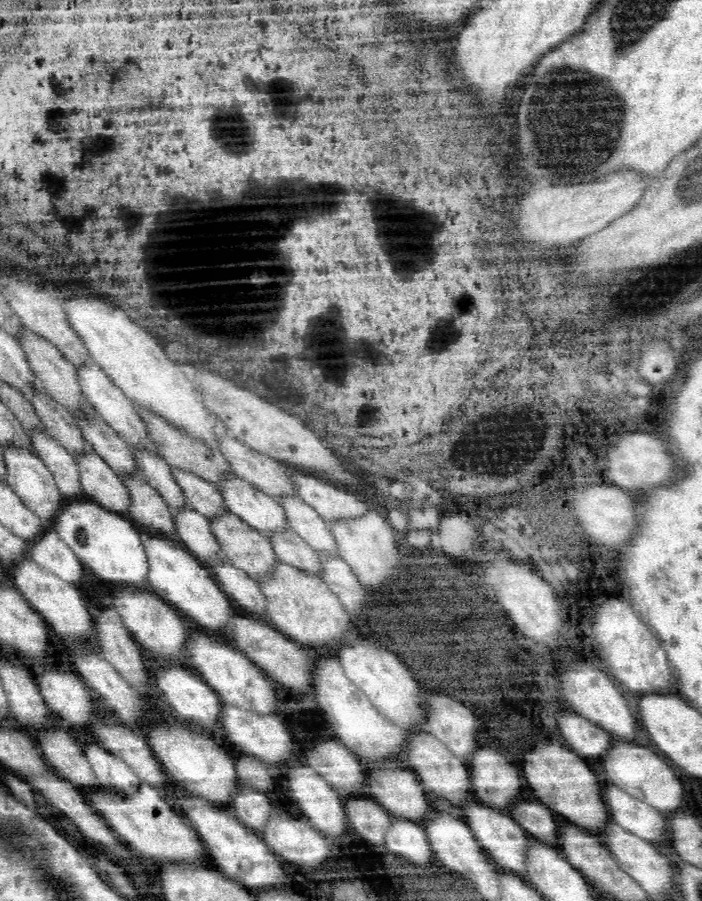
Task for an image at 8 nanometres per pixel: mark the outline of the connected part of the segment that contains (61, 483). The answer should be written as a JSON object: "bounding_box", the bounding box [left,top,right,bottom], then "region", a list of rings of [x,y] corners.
{"bounding_box":[29,432,84,500],"region":[[[32,432],[29,436],[36,456],[45,463],[67,500],[84,497],[75,458],[45,432]]]}

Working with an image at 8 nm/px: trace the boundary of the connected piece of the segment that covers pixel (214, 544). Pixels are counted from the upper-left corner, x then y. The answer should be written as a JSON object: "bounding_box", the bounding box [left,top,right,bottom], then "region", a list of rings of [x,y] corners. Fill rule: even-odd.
{"bounding_box":[173,507,226,566],"region":[[[188,507],[176,510],[173,519],[179,540],[204,566],[226,559],[225,552],[212,534],[208,518]]]}

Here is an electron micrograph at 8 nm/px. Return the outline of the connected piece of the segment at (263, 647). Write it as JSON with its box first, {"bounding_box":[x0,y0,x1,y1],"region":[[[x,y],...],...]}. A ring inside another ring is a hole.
{"bounding_box":[231,611,313,692],"region":[[[240,611],[234,612],[232,621],[231,644],[246,655],[270,680],[279,686],[288,687],[303,692],[313,689],[313,662],[304,653],[300,644],[290,642],[286,636],[277,631],[268,622],[262,622],[246,616]]]}

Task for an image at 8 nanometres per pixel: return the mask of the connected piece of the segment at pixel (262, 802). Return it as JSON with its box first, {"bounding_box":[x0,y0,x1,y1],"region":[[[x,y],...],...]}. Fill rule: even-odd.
{"bounding_box":[231,784,272,830],"region":[[[240,784],[231,804],[231,810],[234,810],[233,813],[238,821],[250,830],[263,830],[272,810],[266,794]]]}

